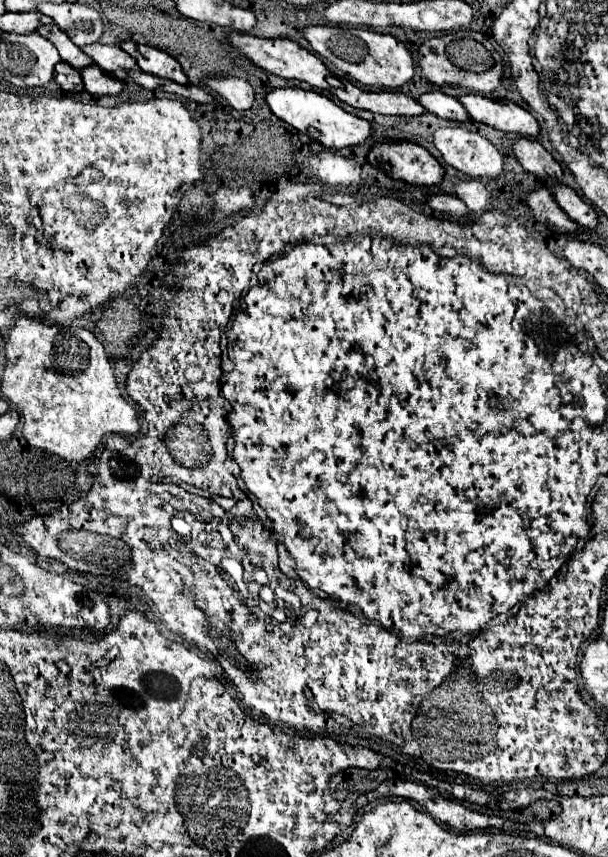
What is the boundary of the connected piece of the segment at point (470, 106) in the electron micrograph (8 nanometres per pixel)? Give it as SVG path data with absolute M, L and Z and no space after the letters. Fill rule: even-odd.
M470 93L470 95L462 95L458 101L466 107L472 121L490 125L500 131L518 133L524 137L538 135L540 127L538 121L532 117L532 113L528 113L526 109L518 107L508 99L490 99L486 95Z

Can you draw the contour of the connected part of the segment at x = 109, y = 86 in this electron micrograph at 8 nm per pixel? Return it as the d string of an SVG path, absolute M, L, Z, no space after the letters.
M88 65L80 75L86 91L92 95L118 95L126 85L118 75L110 75L104 69L98 69L98 65Z

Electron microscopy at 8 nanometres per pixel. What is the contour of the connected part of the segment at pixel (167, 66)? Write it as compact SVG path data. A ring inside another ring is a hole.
M130 39L122 41L120 47L136 59L136 65L144 73L150 73L150 75L156 75L162 79L170 79L170 81L182 83L182 85L188 83L178 61L174 57L170 57L166 51L160 51L160 49L154 49L148 45L140 45L140 43L134 43Z

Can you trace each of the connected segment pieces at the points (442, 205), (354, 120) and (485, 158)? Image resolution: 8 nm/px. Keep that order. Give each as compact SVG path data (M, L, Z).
M438 193L426 199L426 203L434 209L434 211L442 211L442 213L450 213L450 215L468 215L466 205L462 205L462 201L458 201L458 197L454 195L446 195L446 193Z
M272 89L266 95L266 103L270 107L270 111L286 121L288 125L292 125L294 129L298 129L300 133L306 133L308 137L320 141L326 147L332 149L342 149L348 145L358 145L364 139L368 139L368 135L372 133L370 123L366 123L364 119L358 119L356 115L346 113L342 107L338 107L334 101L330 101L328 97L314 93L314 91L304 91L304 89Z
M444 127L434 131L434 147L454 169L470 177L496 177L502 173L504 157L482 135L464 127Z

